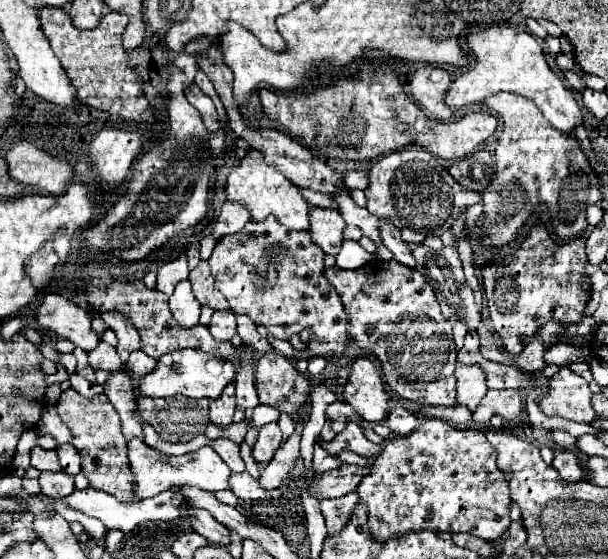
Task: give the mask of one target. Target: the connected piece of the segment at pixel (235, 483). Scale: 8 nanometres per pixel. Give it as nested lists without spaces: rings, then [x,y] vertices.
[[[242,471],[242,473],[232,473],[230,479],[230,491],[238,497],[238,499],[276,499],[276,497],[282,497],[282,489],[274,489],[274,491],[264,491],[260,487],[260,483],[248,473],[248,471]]]

